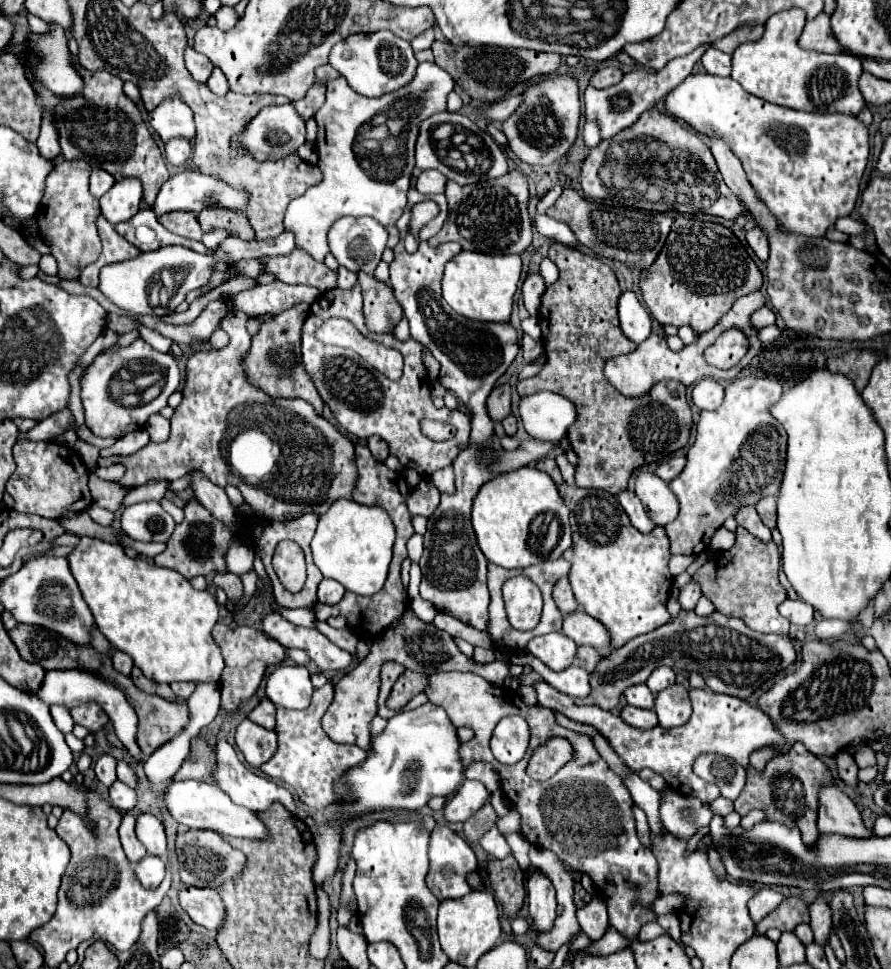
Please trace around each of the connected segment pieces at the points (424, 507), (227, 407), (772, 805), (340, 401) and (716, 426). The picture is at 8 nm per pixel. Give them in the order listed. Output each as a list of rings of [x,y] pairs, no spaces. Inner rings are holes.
[[[424,479],[406,497],[406,505],[412,515],[430,517],[438,507],[438,503],[440,503],[440,493],[436,491],[436,487],[430,485],[430,481],[426,483]]]
[[[228,311],[228,315],[222,319],[220,327],[230,333],[230,343],[224,349],[212,349],[212,351],[198,351],[194,353],[188,363],[186,363],[186,383],[182,389],[182,403],[172,415],[172,433],[170,439],[164,443],[148,443],[144,449],[126,455],[126,457],[108,457],[100,459],[100,465],[112,465],[112,463],[124,463],[126,465],[126,475],[122,477],[122,485],[126,487],[138,487],[144,485],[150,479],[168,479],[176,481],[184,477],[190,469],[200,469],[210,477],[212,483],[220,487],[234,485],[240,489],[244,503],[254,509],[256,515],[264,519],[292,519],[302,513],[326,513],[326,509],[338,501],[338,499],[352,499],[354,493],[354,481],[358,479],[356,475],[356,461],[354,461],[354,443],[340,433],[334,425],[330,425],[324,417],[316,415],[314,407],[308,405],[302,399],[274,399],[268,397],[264,391],[252,387],[246,377],[240,359],[244,353],[250,349],[250,335],[246,329],[248,315],[238,313],[238,311]],[[242,429],[262,429],[274,445],[278,445],[278,461],[274,461],[274,473],[266,473],[258,485],[250,485],[250,481],[242,481],[234,469],[230,469],[230,461],[226,461],[226,453],[222,453],[222,445],[226,445],[226,437],[230,433],[242,433]]]
[[[796,743],[790,753],[786,755],[776,755],[766,763],[764,773],[754,771],[752,767],[748,769],[746,785],[740,793],[740,797],[734,801],[736,811],[744,817],[752,809],[764,811],[768,821],[778,821],[782,825],[798,827],[802,833],[804,845],[814,845],[818,841],[820,833],[816,829],[816,817],[818,817],[818,793],[824,785],[836,785],[832,771],[802,743]]]
[[[356,285],[350,291],[344,291],[338,287],[332,291],[326,291],[310,307],[310,315],[304,321],[304,329],[302,329],[302,363],[304,363],[306,371],[310,373],[310,377],[314,379],[320,397],[332,409],[336,421],[340,423],[340,427],[346,433],[356,435],[358,439],[368,439],[370,435],[380,435],[390,445],[390,455],[398,457],[404,467],[416,469],[422,477],[428,477],[436,469],[452,465],[454,459],[460,455],[460,447],[468,445],[468,433],[470,433],[468,415],[462,411],[456,411],[456,409],[450,411],[448,407],[436,409],[432,405],[432,399],[428,395],[428,385],[422,383],[422,377],[426,377],[426,367],[422,363],[422,345],[414,339],[408,339],[402,343],[392,333],[378,335],[378,333],[370,333],[366,329],[364,315],[362,315],[360,285]],[[330,317],[348,319],[350,323],[354,323],[354,327],[358,331],[362,331],[372,341],[378,341],[380,345],[386,345],[392,349],[398,349],[402,353],[404,365],[406,365],[402,379],[390,381],[376,369],[370,369],[370,365],[364,363],[354,351],[320,343],[314,337],[314,333]],[[422,419],[436,419],[436,421],[452,423],[458,429],[458,433],[450,441],[432,441],[420,429]]]
[[[744,377],[736,379],[726,387],[724,403],[714,411],[702,411],[696,425],[696,441],[688,449],[684,471],[670,481],[672,493],[680,501],[678,517],[666,525],[666,535],[670,539],[672,555],[698,555],[708,549],[708,541],[716,529],[724,525],[728,517],[734,517],[742,505],[756,505],[762,497],[778,495],[784,465],[786,465],[786,431],[770,417],[770,405],[782,397],[782,385],[772,379]]]

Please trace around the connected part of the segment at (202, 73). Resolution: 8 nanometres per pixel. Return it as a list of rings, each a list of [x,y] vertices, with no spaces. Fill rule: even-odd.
[[[192,45],[186,47],[184,59],[186,59],[186,69],[190,71],[190,75],[196,81],[206,81],[210,77],[210,71],[212,71],[214,65],[208,61],[208,57],[202,57]]]

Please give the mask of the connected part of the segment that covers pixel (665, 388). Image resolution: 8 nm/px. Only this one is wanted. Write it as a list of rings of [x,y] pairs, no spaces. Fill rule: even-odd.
[[[560,243],[550,245],[548,257],[558,265],[560,275],[558,275],[556,283],[546,287],[540,309],[538,309],[538,325],[542,329],[546,365],[538,375],[518,381],[518,395],[526,397],[528,393],[554,391],[554,393],[568,397],[576,405],[578,419],[568,431],[570,445],[572,445],[574,453],[578,455],[576,485],[590,487],[590,489],[604,489],[604,491],[616,495],[628,487],[628,479],[634,469],[646,465],[646,463],[652,463],[652,461],[660,461],[660,459],[668,457],[672,451],[682,449],[688,443],[690,427],[692,427],[692,413],[686,403],[686,393],[684,393],[686,389],[678,381],[660,381],[644,397],[630,399],[630,397],[620,395],[602,375],[602,365],[610,357],[634,351],[636,345],[632,341],[628,341],[618,327],[616,303],[620,297],[620,287],[618,287],[614,271],[600,257],[570,249]]]

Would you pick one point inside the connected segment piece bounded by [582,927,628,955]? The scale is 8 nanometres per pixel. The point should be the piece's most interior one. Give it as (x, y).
(612, 941)

